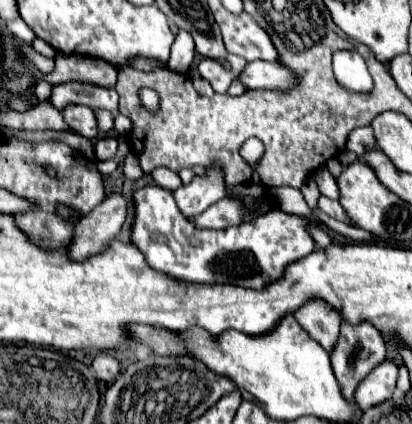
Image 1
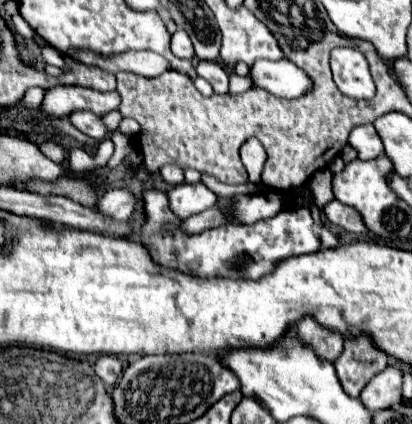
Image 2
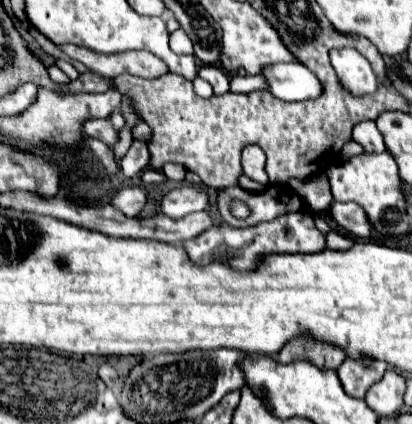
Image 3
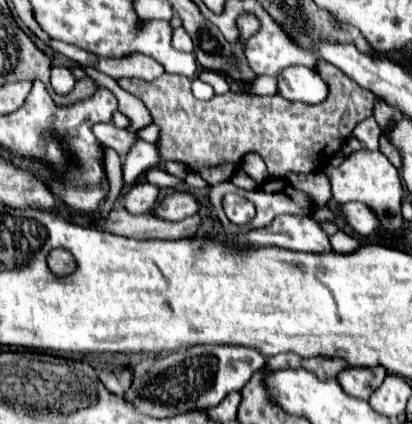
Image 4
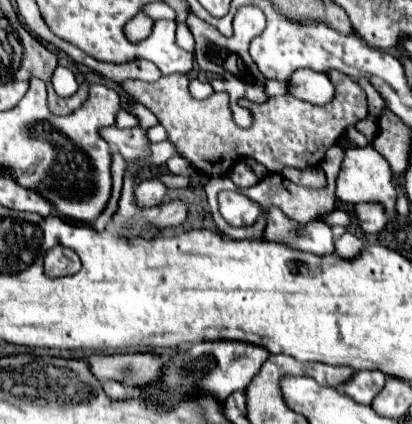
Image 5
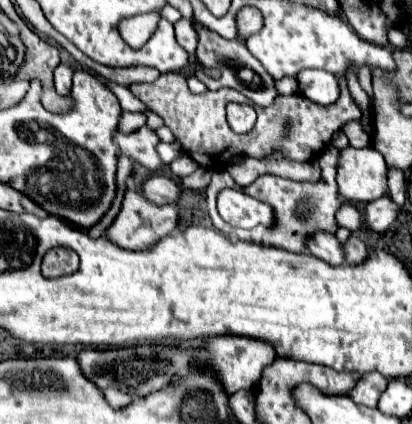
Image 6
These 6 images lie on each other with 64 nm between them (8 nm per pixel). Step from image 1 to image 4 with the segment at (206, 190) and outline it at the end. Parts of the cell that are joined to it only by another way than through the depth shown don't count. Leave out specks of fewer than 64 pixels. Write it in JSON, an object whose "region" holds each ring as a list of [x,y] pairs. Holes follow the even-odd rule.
{"region":[[[174,192],[162,200],[162,204],[154,210],[154,216],[162,220],[170,220],[170,222],[180,222],[196,212],[198,212],[198,202],[192,194]]]}

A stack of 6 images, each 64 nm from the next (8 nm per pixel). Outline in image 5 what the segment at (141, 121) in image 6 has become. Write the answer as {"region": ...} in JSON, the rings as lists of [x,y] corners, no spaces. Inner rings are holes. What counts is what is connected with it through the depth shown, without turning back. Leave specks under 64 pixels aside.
{"region":[[[120,110],[116,116],[116,126],[118,128],[134,128],[134,126],[138,126],[138,118],[128,110]]]}

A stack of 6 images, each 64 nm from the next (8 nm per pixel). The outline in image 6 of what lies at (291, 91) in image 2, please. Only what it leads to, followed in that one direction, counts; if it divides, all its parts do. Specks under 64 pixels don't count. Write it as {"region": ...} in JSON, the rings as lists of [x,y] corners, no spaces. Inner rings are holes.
{"region":[[[302,70],[298,74],[298,80],[300,80],[298,92],[308,96],[316,104],[330,106],[340,96],[340,86],[336,82],[336,76],[324,70]]]}

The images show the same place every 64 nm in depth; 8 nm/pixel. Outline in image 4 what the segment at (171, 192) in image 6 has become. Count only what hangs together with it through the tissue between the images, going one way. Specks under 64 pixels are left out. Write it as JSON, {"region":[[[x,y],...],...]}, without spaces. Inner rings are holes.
{"region":[[[150,182],[136,184],[124,196],[124,208],[130,214],[146,214],[154,206],[158,194],[160,194],[160,188],[156,184],[150,184]]]}

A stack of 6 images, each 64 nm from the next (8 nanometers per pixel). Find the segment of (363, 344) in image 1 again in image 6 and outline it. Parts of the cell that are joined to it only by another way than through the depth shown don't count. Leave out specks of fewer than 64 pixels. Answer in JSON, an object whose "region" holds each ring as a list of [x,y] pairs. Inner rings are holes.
{"region":[[[372,372],[372,374],[366,374],[360,378],[360,384],[356,384],[356,388],[350,392],[350,398],[356,404],[376,408],[378,398],[386,386],[388,386],[388,380],[384,380],[384,376],[376,374],[376,372]]]}

